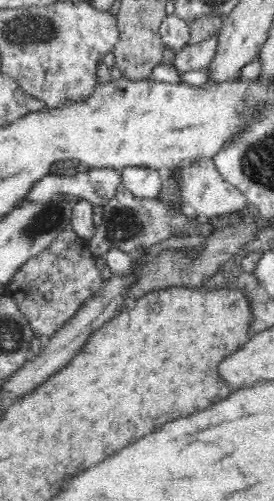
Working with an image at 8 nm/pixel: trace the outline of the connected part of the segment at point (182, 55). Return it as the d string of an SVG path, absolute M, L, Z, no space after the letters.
M217 35L202 43L188 44L184 49L177 50L172 61L173 69L183 74L189 71L207 69L217 44Z

